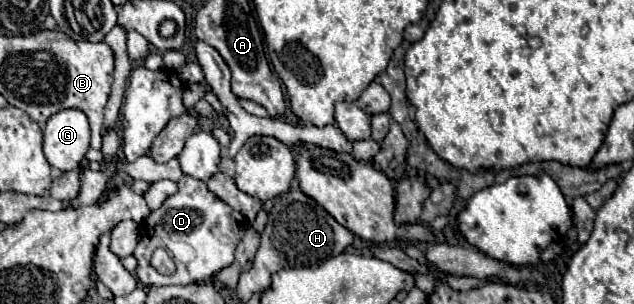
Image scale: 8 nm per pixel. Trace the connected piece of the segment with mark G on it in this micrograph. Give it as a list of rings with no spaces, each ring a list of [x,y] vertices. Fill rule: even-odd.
[[[63,109],[43,129],[43,153],[51,167],[77,169],[89,149],[89,121],[83,111]]]

